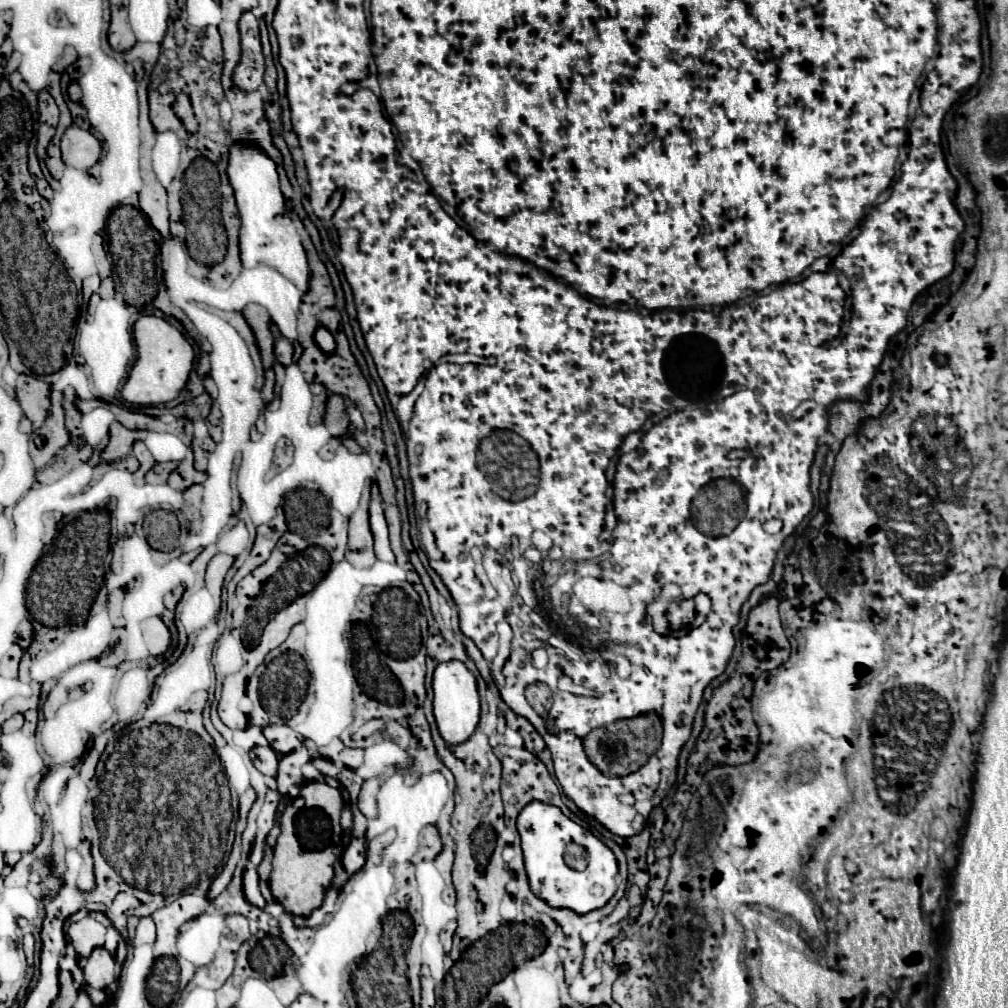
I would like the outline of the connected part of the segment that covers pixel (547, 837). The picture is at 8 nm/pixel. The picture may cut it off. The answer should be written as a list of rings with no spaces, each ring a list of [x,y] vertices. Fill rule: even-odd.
[[[533,800],[533,804],[527,804],[521,810],[521,816],[517,818],[517,830],[521,834],[525,870],[529,876],[531,890],[535,896],[543,898],[547,904],[555,908],[571,908],[577,914],[585,914],[589,910],[605,906],[609,898],[615,894],[617,890],[615,876],[619,872],[615,854],[587,828],[567,818],[557,806],[541,804],[539,800]],[[569,842],[577,842],[585,846],[589,852],[589,864],[583,872],[571,870],[563,860],[563,852]]]

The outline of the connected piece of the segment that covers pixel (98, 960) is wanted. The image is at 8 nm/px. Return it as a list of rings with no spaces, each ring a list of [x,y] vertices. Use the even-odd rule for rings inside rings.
[[[95,948],[93,954],[87,958],[83,974],[85,974],[85,982],[91,988],[97,988],[97,990],[109,988],[117,980],[113,956],[105,948]]]

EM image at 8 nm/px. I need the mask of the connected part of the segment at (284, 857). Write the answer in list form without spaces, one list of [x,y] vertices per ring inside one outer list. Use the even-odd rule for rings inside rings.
[[[325,782],[305,784],[301,788],[301,796],[305,798],[305,808],[297,810],[293,806],[287,806],[281,814],[281,834],[273,850],[275,856],[269,888],[287,912],[295,916],[309,916],[323,904],[325,892],[333,880],[333,864],[337,860],[335,846],[341,840],[339,820],[343,798],[337,788],[331,788]]]

